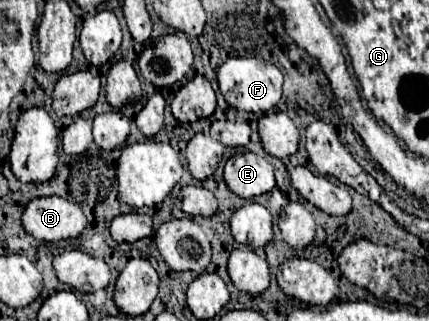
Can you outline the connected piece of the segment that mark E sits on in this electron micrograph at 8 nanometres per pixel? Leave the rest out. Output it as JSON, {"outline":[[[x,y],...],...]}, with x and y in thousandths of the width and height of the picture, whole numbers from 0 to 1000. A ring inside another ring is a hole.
{"outline":[[[583,470],[550,477],[527,502],[522,564],[531,589],[564,620],[587,620],[643,583],[639,520],[611,483]]]}

